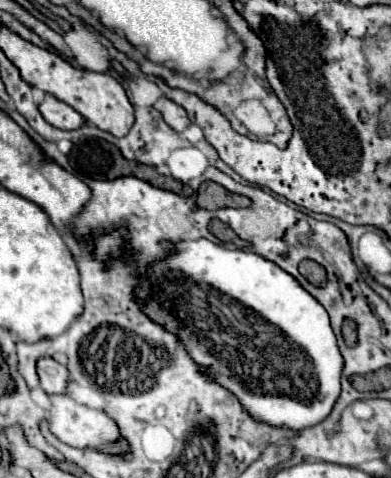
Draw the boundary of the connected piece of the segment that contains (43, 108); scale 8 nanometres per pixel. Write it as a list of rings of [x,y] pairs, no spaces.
[[[45,95],[45,101],[39,105],[39,111],[45,117],[45,121],[51,123],[57,129],[73,131],[73,129],[79,129],[85,123],[85,119],[73,107],[55,99],[53,95]]]

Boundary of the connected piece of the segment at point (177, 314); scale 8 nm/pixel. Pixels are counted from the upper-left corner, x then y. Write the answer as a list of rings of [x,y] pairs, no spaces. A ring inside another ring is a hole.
[[[197,239],[197,241],[167,241],[167,257],[153,261],[147,269],[147,275],[143,277],[141,285],[135,287],[135,297],[141,301],[141,309],[143,313],[157,325],[163,325],[169,333],[173,333],[175,337],[179,337],[179,341],[185,345],[185,351],[189,353],[191,361],[199,367],[201,373],[209,373],[209,377],[213,381],[217,381],[221,387],[225,387],[227,391],[231,391],[243,411],[253,417],[259,423],[271,425],[271,427],[285,427],[285,429],[293,429],[293,431],[301,431],[307,427],[313,427],[317,423],[321,423],[333,409],[339,393],[341,393],[341,373],[343,373],[343,357],[339,353],[337,347],[337,337],[331,329],[331,321],[329,315],[325,311],[325,307],[309,293],[301,287],[301,283],[287,271],[283,271],[279,265],[275,265],[273,261],[265,259],[263,255],[251,253],[251,251],[241,251],[241,249],[227,249],[219,243],[213,243],[209,239]]]

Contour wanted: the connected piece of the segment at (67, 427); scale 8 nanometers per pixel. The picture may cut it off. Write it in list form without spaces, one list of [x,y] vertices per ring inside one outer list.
[[[49,395],[51,399],[51,409],[49,409],[49,429],[51,433],[61,439],[63,443],[71,447],[95,447],[103,451],[113,451],[113,453],[123,453],[127,449],[127,441],[119,435],[119,429],[113,419],[109,419],[103,411],[85,407],[81,403],[75,403],[69,395]]]

